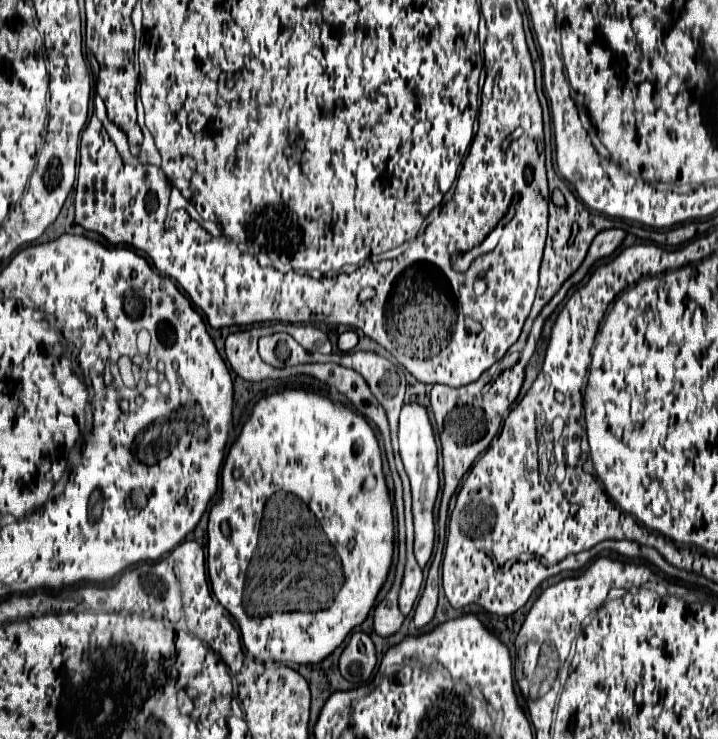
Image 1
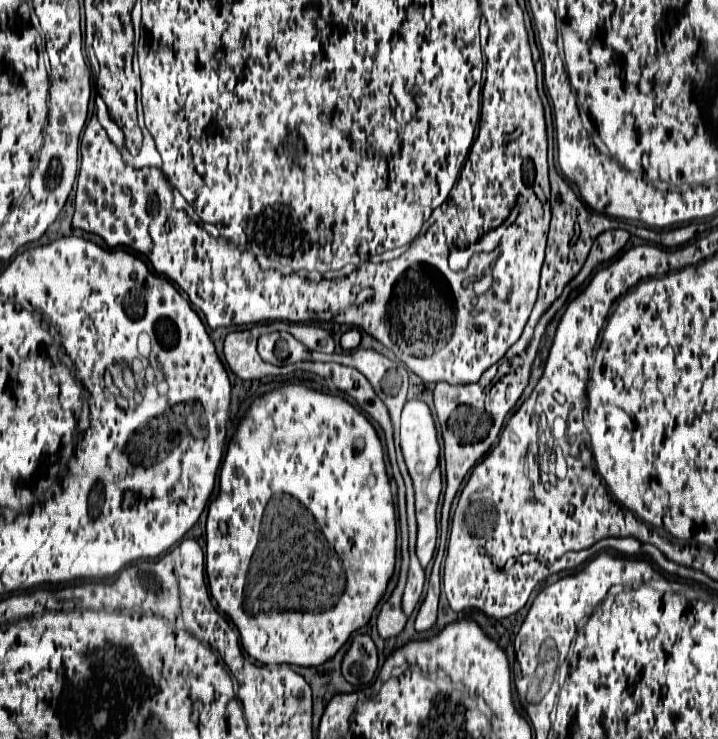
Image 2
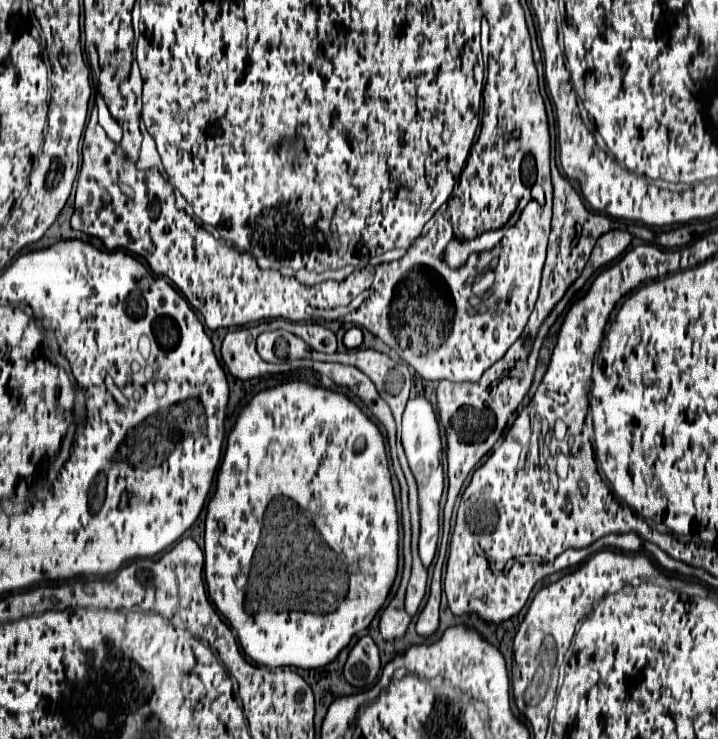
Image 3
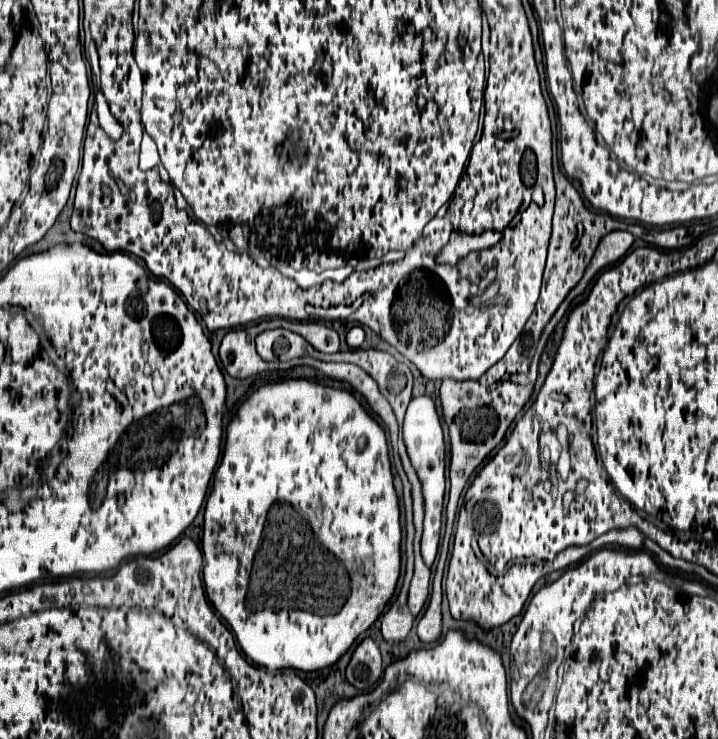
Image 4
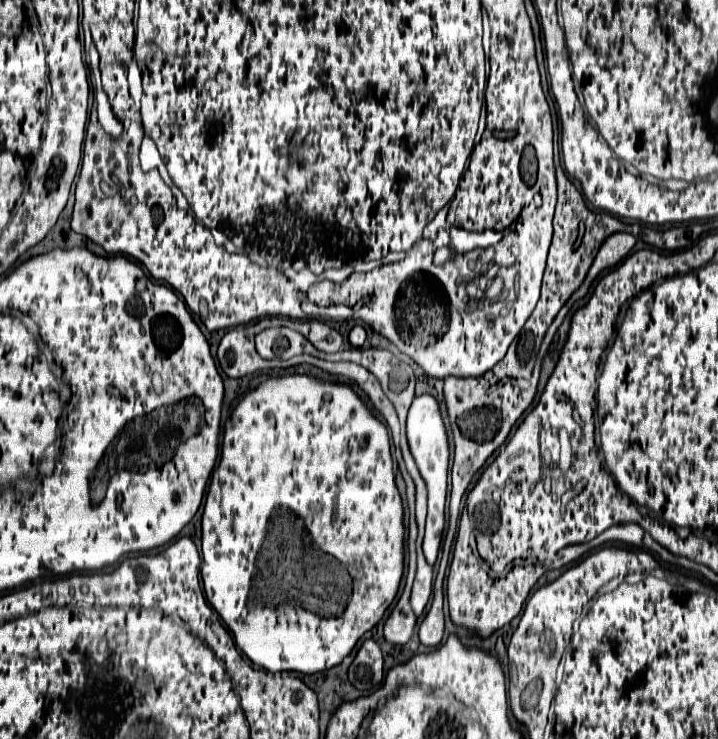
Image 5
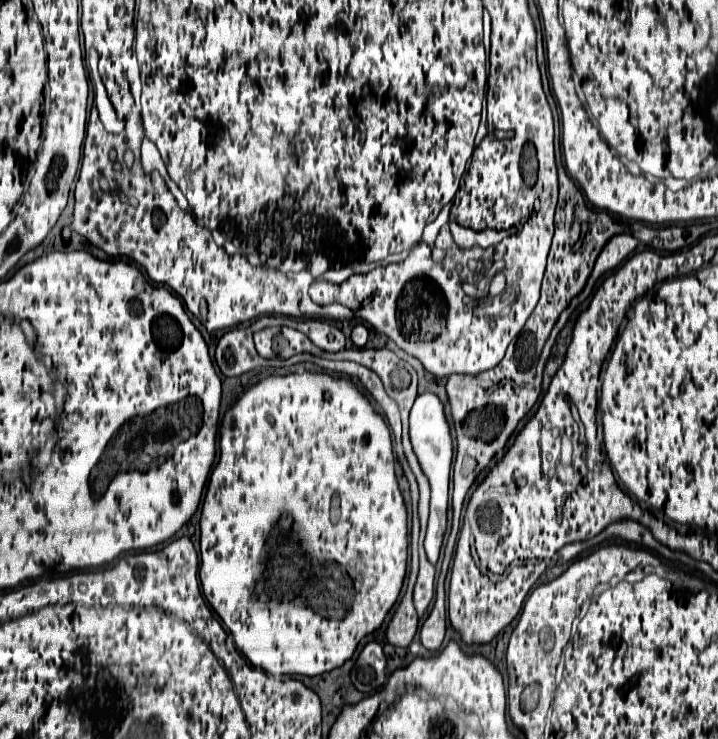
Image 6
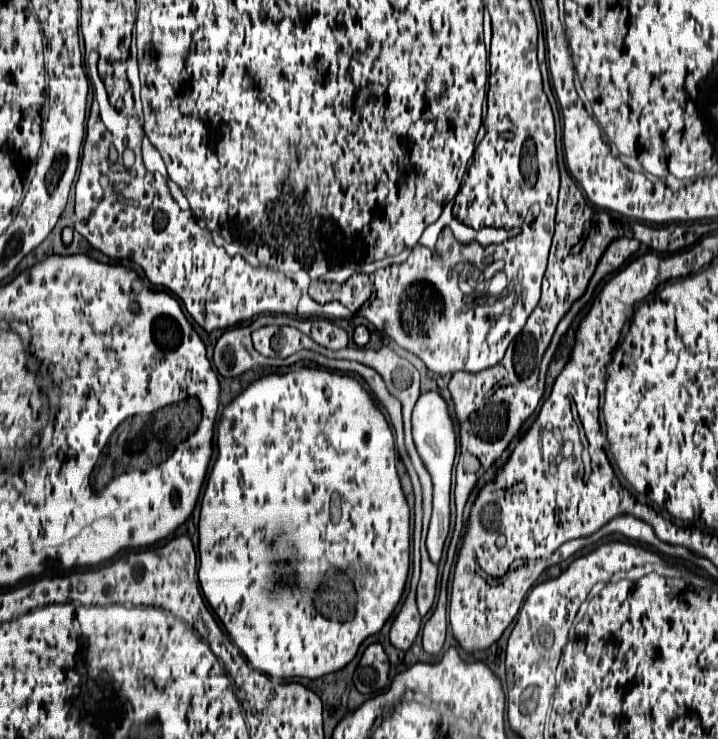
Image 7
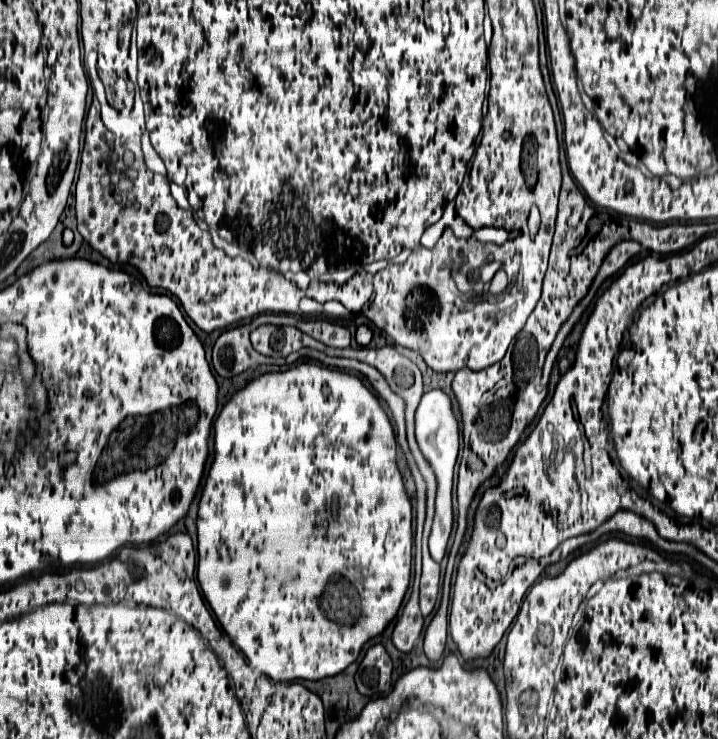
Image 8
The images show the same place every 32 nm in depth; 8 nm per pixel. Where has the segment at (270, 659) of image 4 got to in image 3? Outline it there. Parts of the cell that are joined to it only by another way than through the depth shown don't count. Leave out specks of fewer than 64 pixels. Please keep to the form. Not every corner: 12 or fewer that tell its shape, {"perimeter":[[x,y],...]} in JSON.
{"perimeter":[[306,382],[238,416],[204,576],[320,668],[398,568],[384,438]]}

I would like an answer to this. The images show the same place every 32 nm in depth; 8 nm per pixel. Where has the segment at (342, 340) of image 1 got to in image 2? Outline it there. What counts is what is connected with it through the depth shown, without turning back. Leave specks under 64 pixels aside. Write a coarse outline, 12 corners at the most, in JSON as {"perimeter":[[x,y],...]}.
{"perimeter":[[348,330],[340,338],[342,350],[360,344],[360,332]]}

